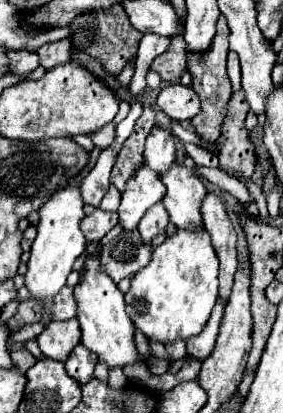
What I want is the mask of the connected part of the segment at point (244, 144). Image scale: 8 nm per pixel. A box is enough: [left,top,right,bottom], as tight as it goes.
[217,91,255,177]

